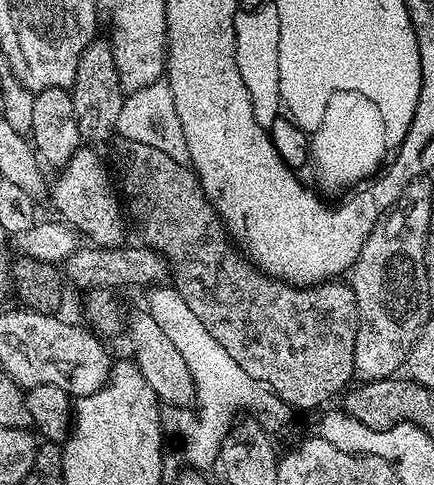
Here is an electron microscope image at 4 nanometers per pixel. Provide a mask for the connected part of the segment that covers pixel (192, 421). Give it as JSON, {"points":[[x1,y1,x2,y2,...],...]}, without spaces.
{"points":[[157,285,147,292,148,303,146,309,158,321,158,326,170,342,177,347,178,353,186,361,190,368,190,377,194,377,196,386,196,402,194,410,176,409,171,412,170,431,177,435,176,443,184,454,184,459,196,469,208,469,204,467,216,467,220,457,220,442,228,435,232,428,235,411,244,411,251,418,257,419,264,426,265,431,277,433,288,423,290,408,281,401,262,381,254,381,210,333,206,333,206,325,190,313,190,305,182,301,180,292,172,285]]}

